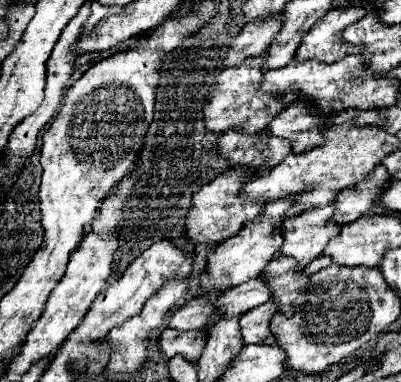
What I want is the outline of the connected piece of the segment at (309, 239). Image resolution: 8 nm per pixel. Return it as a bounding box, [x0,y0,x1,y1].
[281,204,341,270]

